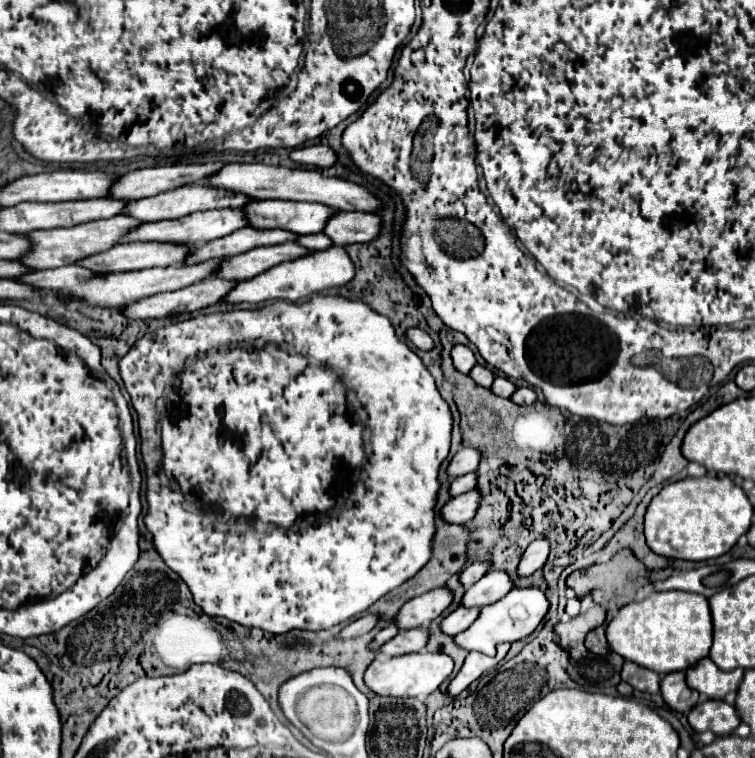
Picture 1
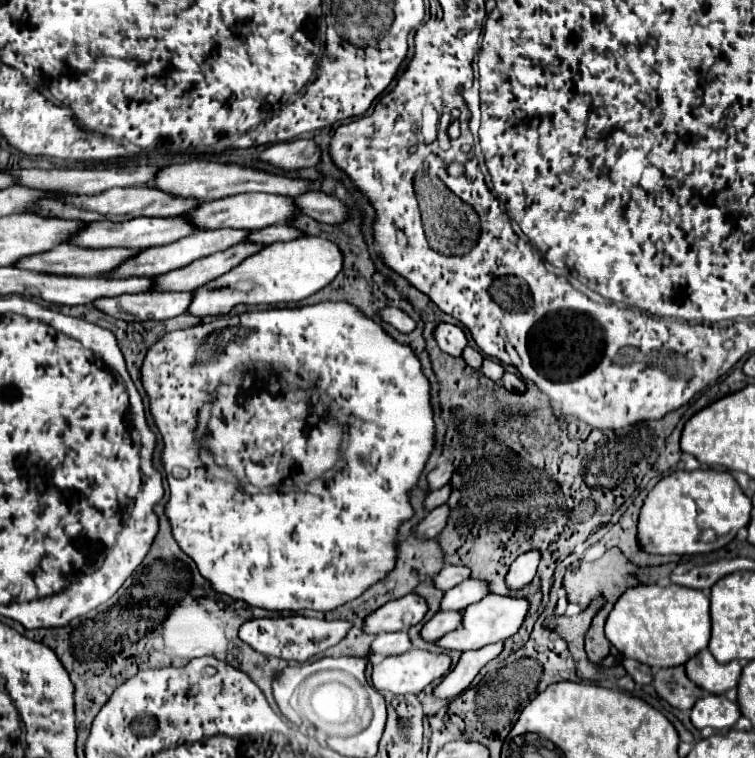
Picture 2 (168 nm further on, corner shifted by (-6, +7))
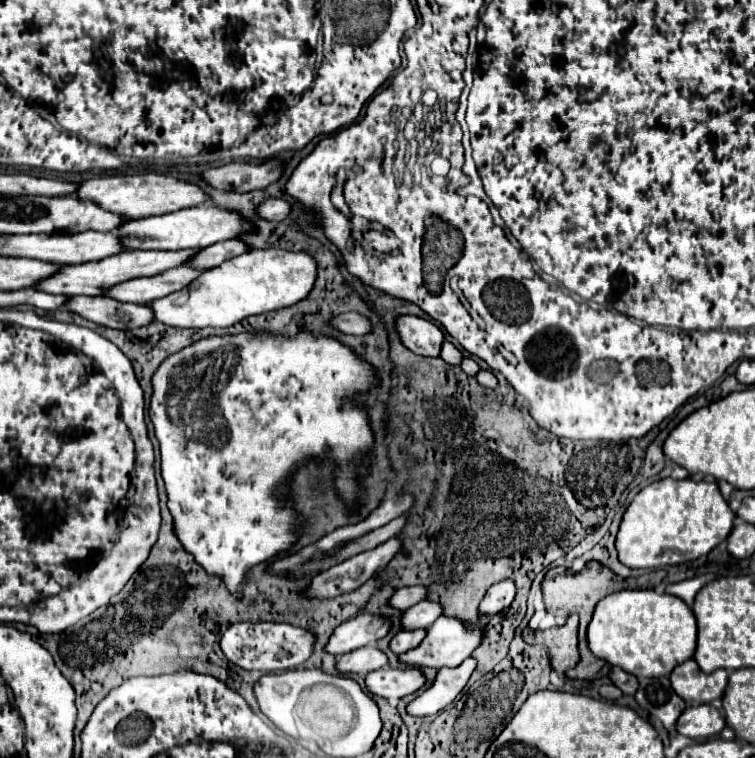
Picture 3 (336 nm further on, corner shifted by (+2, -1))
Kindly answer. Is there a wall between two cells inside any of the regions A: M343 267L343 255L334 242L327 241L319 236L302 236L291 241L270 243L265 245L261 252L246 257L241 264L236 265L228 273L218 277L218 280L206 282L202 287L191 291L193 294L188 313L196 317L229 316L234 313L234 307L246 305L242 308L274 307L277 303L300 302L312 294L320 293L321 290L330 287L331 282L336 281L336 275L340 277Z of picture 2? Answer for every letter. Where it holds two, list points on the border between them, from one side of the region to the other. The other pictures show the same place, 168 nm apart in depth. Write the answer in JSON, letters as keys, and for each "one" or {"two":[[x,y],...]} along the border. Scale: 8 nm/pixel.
{"A":"one"}

